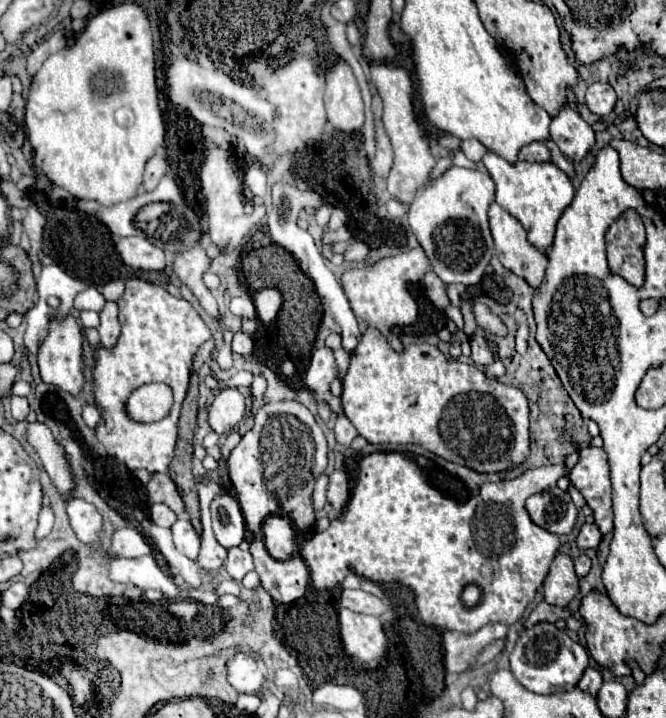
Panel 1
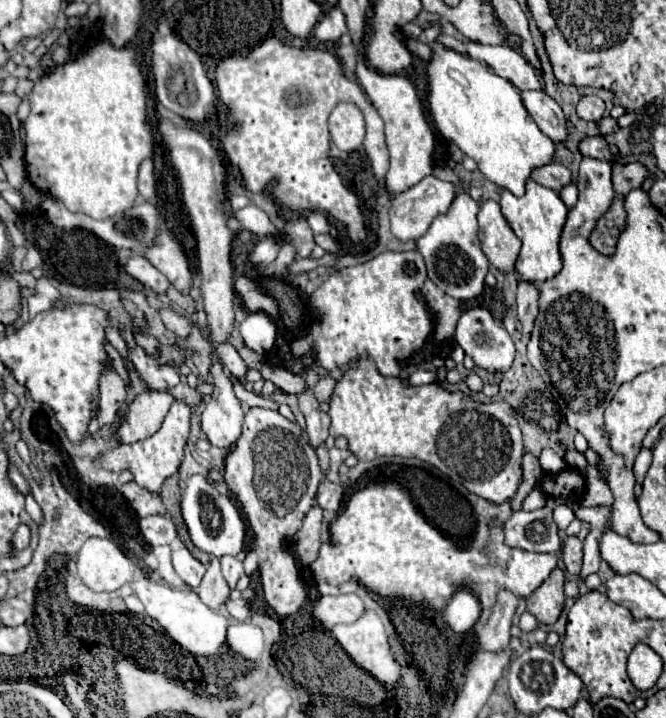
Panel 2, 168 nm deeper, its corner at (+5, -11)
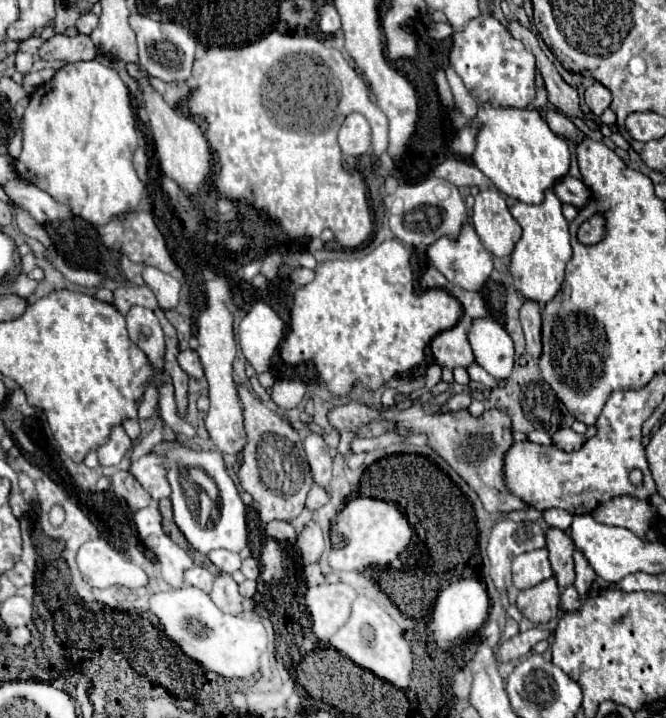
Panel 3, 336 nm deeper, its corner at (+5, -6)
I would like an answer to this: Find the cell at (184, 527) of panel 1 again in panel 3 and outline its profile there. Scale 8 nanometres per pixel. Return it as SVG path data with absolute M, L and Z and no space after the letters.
M194 567L194 569L186 571L186 583L202 589L204 593L212 591L212 581L214 581L214 575L208 573L208 569L204 569L204 567Z

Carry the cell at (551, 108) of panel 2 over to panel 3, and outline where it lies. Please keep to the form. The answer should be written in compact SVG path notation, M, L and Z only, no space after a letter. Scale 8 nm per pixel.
M478 15L476 19L468 21L462 31L452 33L452 49L448 55L448 65L462 77L466 89L472 97L480 103L492 103L494 107L524 107L536 95L536 59L534 55L510 35L508 25L500 23L492 15Z

